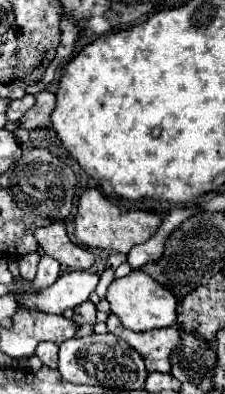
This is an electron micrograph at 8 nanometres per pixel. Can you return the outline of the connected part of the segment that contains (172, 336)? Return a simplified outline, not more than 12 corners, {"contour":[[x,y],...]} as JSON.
{"contour":[[118,316],[106,324],[144,358],[148,372],[170,372],[182,346],[176,326],[138,334]]}

